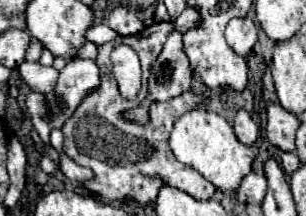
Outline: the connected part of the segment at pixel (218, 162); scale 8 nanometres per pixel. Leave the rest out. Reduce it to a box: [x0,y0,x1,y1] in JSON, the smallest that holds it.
[169,107,255,191]

